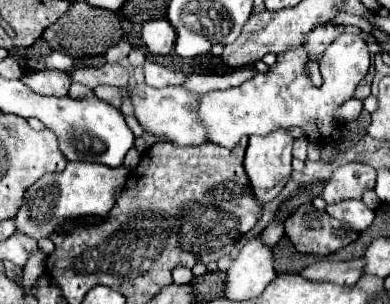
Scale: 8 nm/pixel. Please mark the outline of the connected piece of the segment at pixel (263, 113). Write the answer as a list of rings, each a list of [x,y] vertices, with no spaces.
[[[289,49],[277,55],[277,63],[267,73],[257,73],[241,87],[205,93],[199,105],[201,121],[207,127],[209,141],[227,149],[233,149],[243,135],[269,135],[279,127],[301,127],[307,139],[319,147],[337,143],[343,135],[343,125],[335,119],[337,109],[353,99],[359,83],[347,83],[341,87],[315,87],[305,71],[305,49]]]

